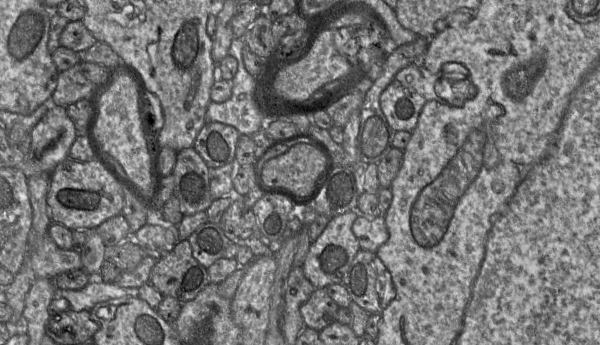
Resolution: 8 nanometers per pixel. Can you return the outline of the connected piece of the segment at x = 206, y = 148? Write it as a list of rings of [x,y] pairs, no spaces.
[[[206,122],[193,143],[193,148],[209,168],[218,168],[235,161],[240,133],[233,126]]]

